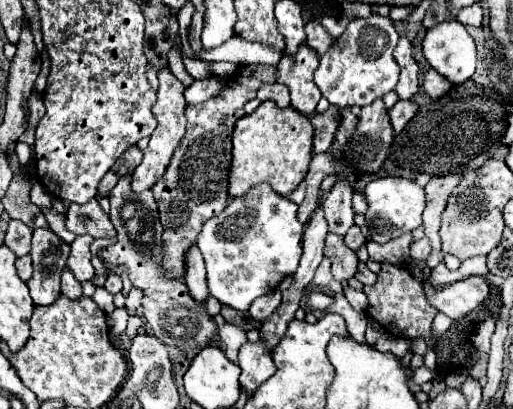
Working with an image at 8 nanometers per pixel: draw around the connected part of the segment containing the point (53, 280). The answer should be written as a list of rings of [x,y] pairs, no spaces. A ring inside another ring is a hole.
[[[34,228],[32,234],[32,264],[34,274],[28,280],[30,296],[34,304],[48,304],[60,294],[60,272],[66,266],[70,246],[52,234],[48,228]]]

